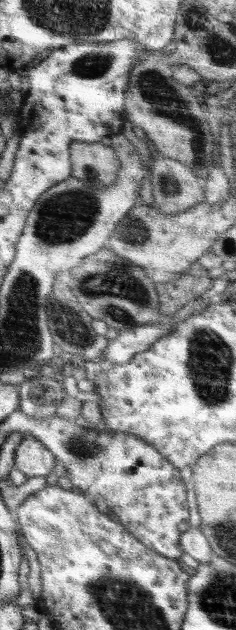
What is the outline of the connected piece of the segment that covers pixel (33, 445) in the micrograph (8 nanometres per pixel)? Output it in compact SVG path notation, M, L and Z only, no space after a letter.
M24 435L16 450L16 467L24 475L29 477L45 476L54 467L54 455L48 451L48 447L34 437Z

